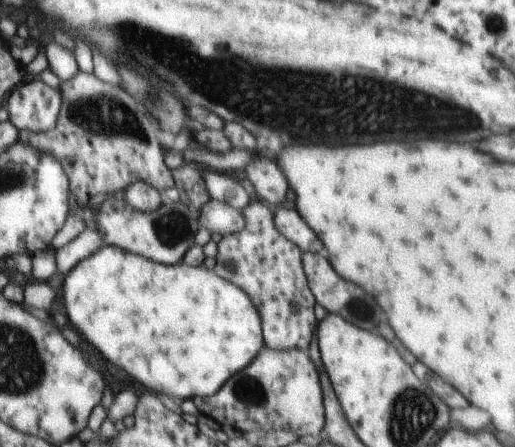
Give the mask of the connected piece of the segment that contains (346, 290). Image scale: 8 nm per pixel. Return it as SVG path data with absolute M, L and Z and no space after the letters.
M325 250L321 252L303 252L303 270L306 273L307 282L310 285L311 294L315 295L315 302L322 306L327 313L333 313L341 316L341 318L346 319L349 323L354 323L355 326L375 332L377 326L381 322L385 322L385 314L381 312L381 308L377 306L377 302L365 294L357 284L351 284L351 282L345 282L341 280L331 264L325 260Z

